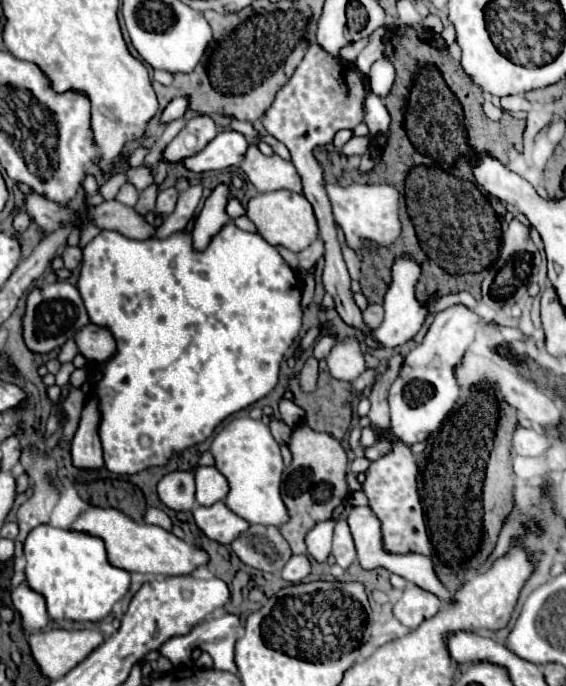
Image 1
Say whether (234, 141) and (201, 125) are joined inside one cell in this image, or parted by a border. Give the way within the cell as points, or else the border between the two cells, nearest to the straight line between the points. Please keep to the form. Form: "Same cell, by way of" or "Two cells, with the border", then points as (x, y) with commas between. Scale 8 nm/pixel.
Two cells, with the border (181, 162), (181, 159), (190, 156), (195, 156), (198, 152), (200, 152), (200, 150), (203, 150), (217, 136), (217, 133), (219, 131)

